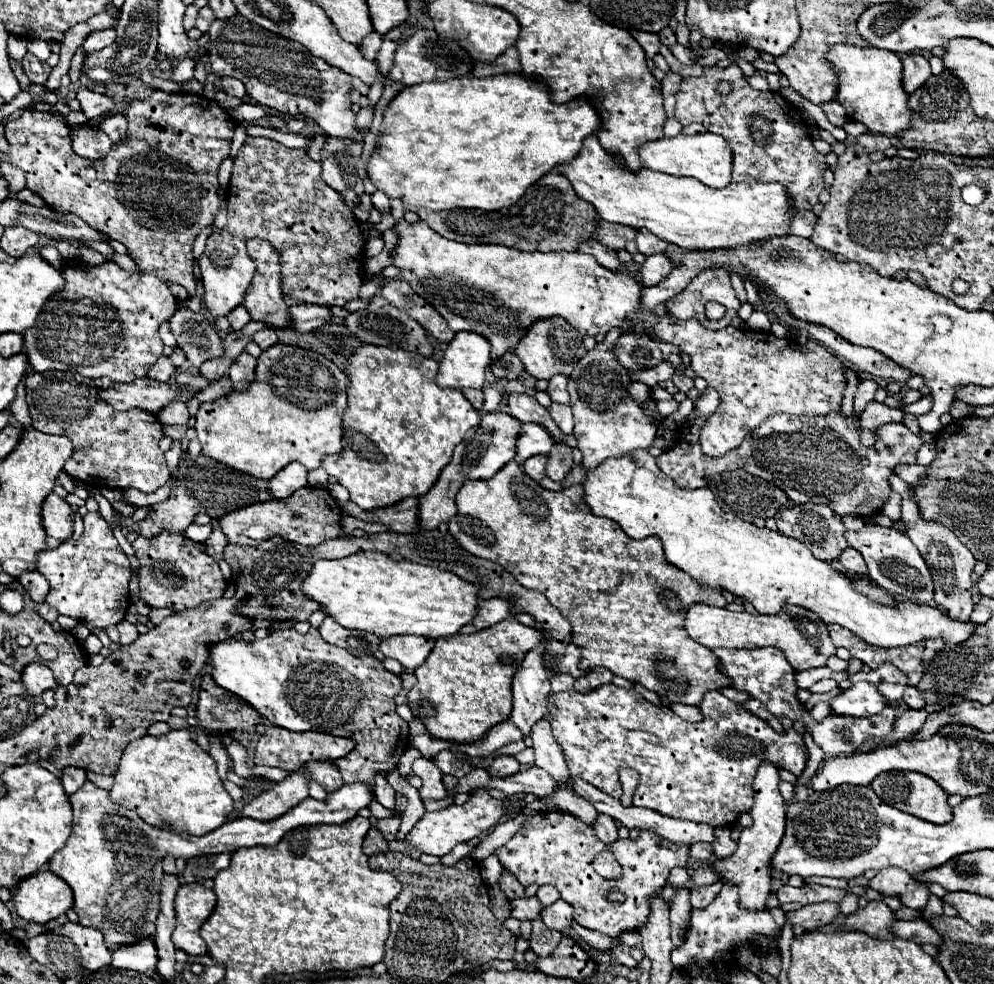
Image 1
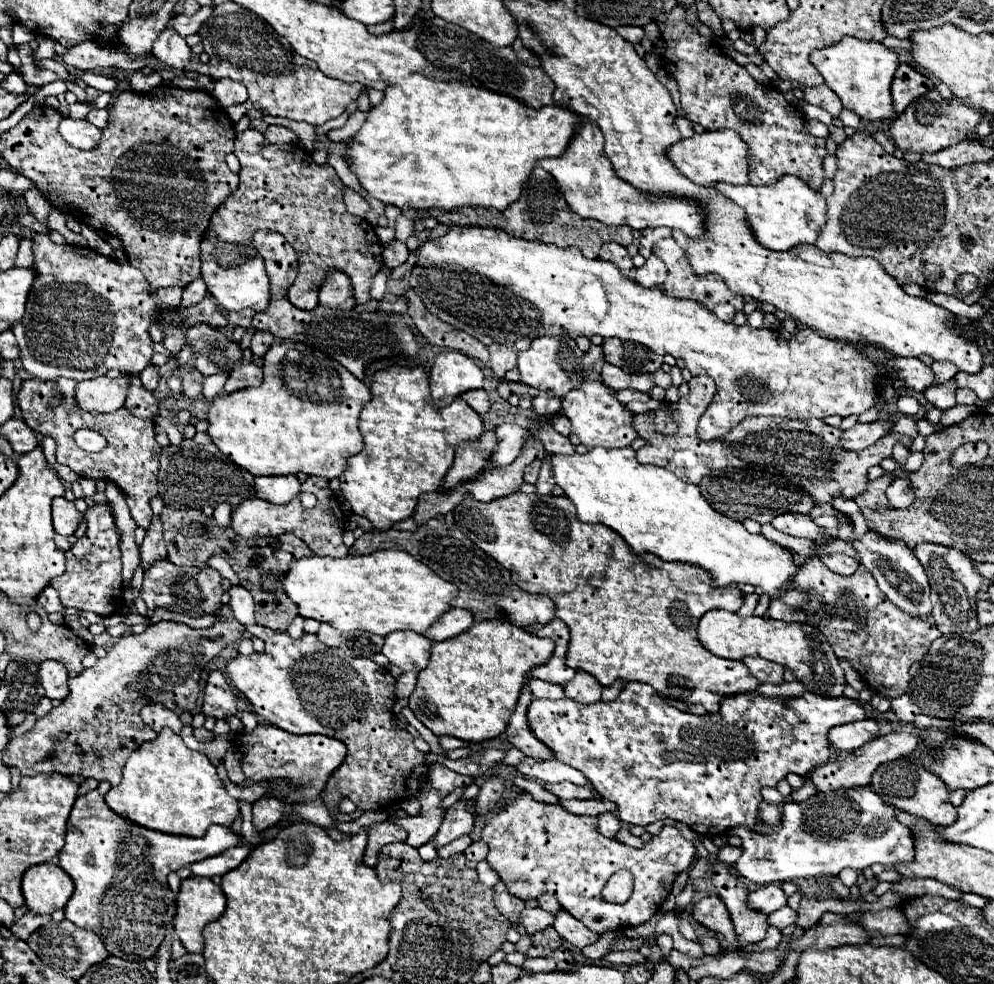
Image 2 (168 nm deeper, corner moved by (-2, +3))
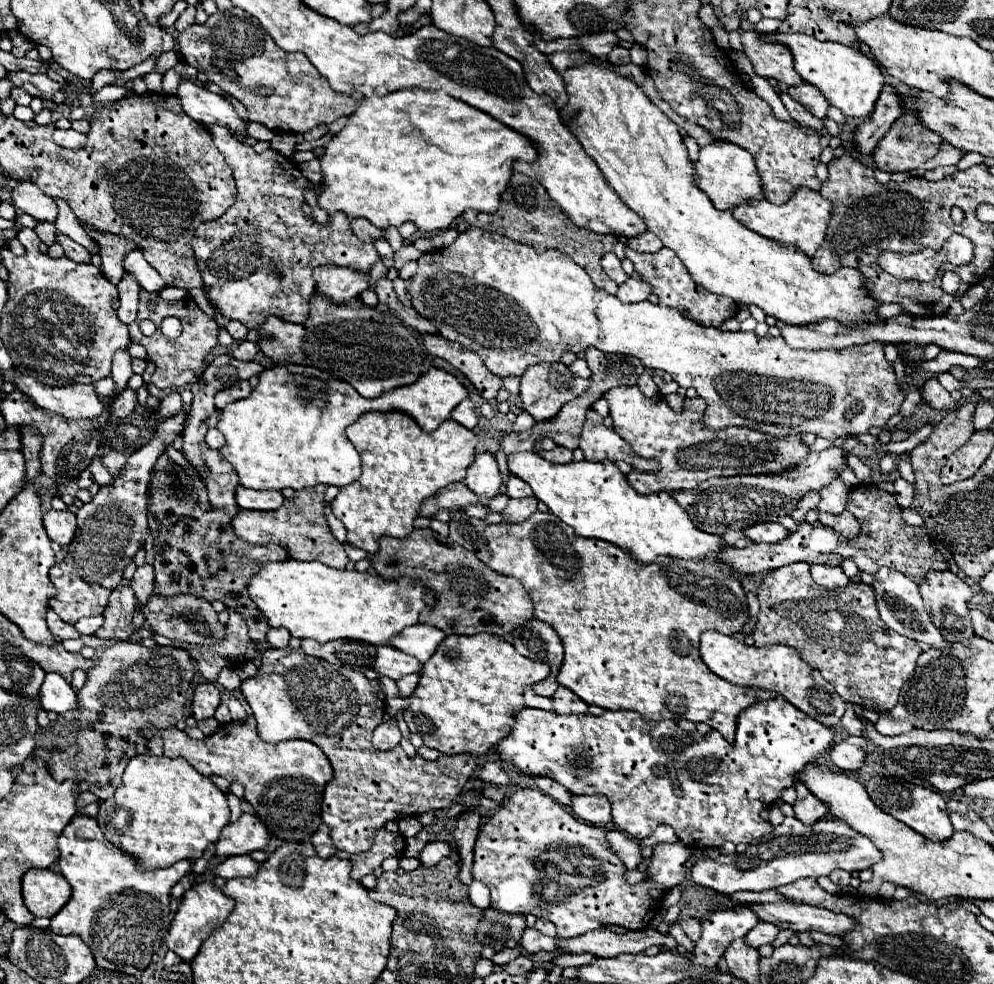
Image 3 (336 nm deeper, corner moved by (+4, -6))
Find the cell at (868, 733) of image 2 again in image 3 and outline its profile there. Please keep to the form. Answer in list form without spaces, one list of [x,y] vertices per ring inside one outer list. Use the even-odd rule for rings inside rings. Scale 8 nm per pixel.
[[[848,736],[830,748],[830,760],[844,770],[860,770],[866,758],[868,740],[862,736]]]

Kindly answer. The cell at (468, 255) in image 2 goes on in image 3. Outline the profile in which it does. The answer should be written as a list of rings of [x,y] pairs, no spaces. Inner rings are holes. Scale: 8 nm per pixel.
[[[474,226],[462,232],[448,248],[426,252],[418,258],[418,270],[408,282],[408,294],[412,296],[412,308],[420,316],[430,320],[446,340],[474,350],[494,376],[522,376],[530,364],[556,362],[566,350],[578,354],[588,346],[608,354],[636,356],[646,368],[664,370],[680,386],[694,388],[708,404],[704,426],[712,432],[728,426],[746,426],[770,436],[814,432],[836,440],[844,434],[866,434],[872,426],[884,426],[904,402],[894,368],[886,362],[884,346],[878,342],[842,350],[794,350],[784,338],[758,338],[758,334],[742,330],[722,332],[648,300],[624,304],[618,296],[596,288],[584,268],[566,254],[558,250],[540,254],[528,244]]]

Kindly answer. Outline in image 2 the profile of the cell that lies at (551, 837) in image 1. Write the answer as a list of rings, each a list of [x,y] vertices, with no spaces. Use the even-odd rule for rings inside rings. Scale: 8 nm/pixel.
[[[520,793],[512,803],[508,803],[500,813],[496,813],[482,829],[482,839],[490,847],[486,857],[488,865],[498,873],[498,877],[502,879],[502,883],[508,887],[512,895],[528,901],[528,899],[536,899],[542,893],[550,893],[558,899],[564,911],[568,911],[572,917],[576,917],[590,931],[596,931],[596,933],[604,933],[610,929],[624,929],[628,925],[642,925],[648,919],[652,919],[654,913],[660,911],[660,905],[664,903],[664,899],[670,895],[674,879],[690,867],[696,855],[696,847],[690,841],[686,841],[680,835],[680,831],[672,825],[666,825],[660,835],[652,837],[652,841],[644,845],[644,849],[634,849],[600,835],[596,817],[574,815],[566,811],[560,803],[550,805],[550,803],[534,801],[530,793]],[[620,869],[632,871],[636,883],[634,883],[632,897],[626,903],[616,905],[602,899],[602,887]]]

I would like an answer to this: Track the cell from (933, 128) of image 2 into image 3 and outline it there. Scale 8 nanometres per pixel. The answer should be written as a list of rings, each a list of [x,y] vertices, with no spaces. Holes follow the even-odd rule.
[[[906,112],[892,124],[888,134],[878,142],[878,146],[874,150],[874,160],[880,170],[886,170],[890,174],[892,172],[910,172],[910,170],[926,164],[928,160],[932,160],[938,154],[942,142],[944,142],[944,138],[940,134],[932,132],[930,128],[926,128],[922,124],[922,120],[918,118],[918,112]]]

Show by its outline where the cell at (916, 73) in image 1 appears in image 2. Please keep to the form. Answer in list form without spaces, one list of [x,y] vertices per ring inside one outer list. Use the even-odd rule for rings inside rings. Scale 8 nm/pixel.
[[[900,65],[892,81],[892,107],[900,115],[916,97],[932,91],[928,77],[914,71],[910,65]]]

